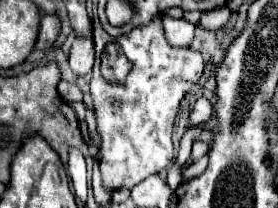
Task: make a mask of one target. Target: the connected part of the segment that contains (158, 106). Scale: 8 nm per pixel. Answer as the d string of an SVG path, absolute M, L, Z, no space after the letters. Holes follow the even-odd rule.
M155 16L149 24L133 28L121 38L111 38L99 22L93 22L93 42L97 58L89 86L97 116L97 132L101 138L99 164L103 184L111 192L119 188L133 188L149 174L161 172L171 164L173 122L183 96L203 74L203 58L191 48L171 46L163 34L161 16ZM109 42L119 42L123 48L127 48L127 58L133 64L123 84L113 84L101 76L101 52Z

